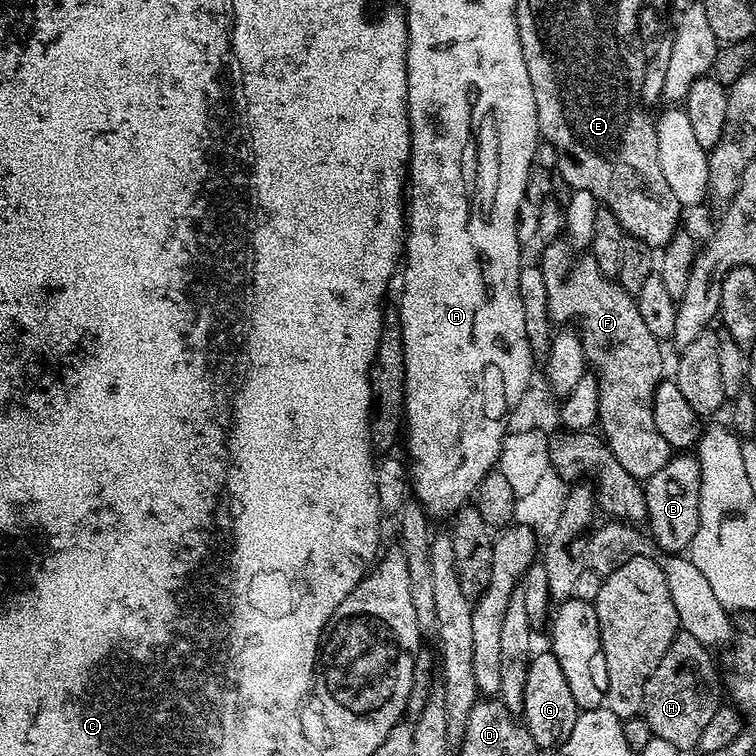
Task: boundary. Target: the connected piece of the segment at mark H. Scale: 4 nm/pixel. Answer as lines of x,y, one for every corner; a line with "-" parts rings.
683,630
677,631
670,650
662,654
662,662
658,662
644,687
642,715
648,729
653,736
662,738
662,742
670,742
681,754
688,754
699,745
702,730
706,730
714,710
722,707
722,677
711,654
710,648
698,639

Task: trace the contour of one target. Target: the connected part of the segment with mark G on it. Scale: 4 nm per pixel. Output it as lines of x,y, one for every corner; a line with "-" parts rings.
551,650
539,652
537,651
528,661
522,723
528,729
530,738
534,738
537,749
555,750
562,742
566,742
566,738
570,738
578,709
574,702
574,694
570,694
566,676
562,674
562,666
558,666
556,655

